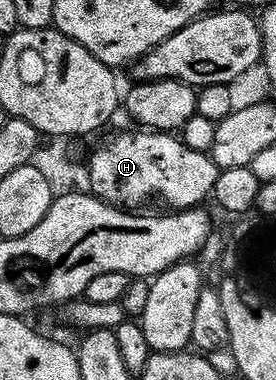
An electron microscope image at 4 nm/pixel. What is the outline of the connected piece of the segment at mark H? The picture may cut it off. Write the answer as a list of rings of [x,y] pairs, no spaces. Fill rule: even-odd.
[[[170,132],[138,133],[118,134],[91,152],[89,193],[111,206],[158,197],[170,208],[198,208],[213,195],[219,168],[207,151],[188,148]]]

